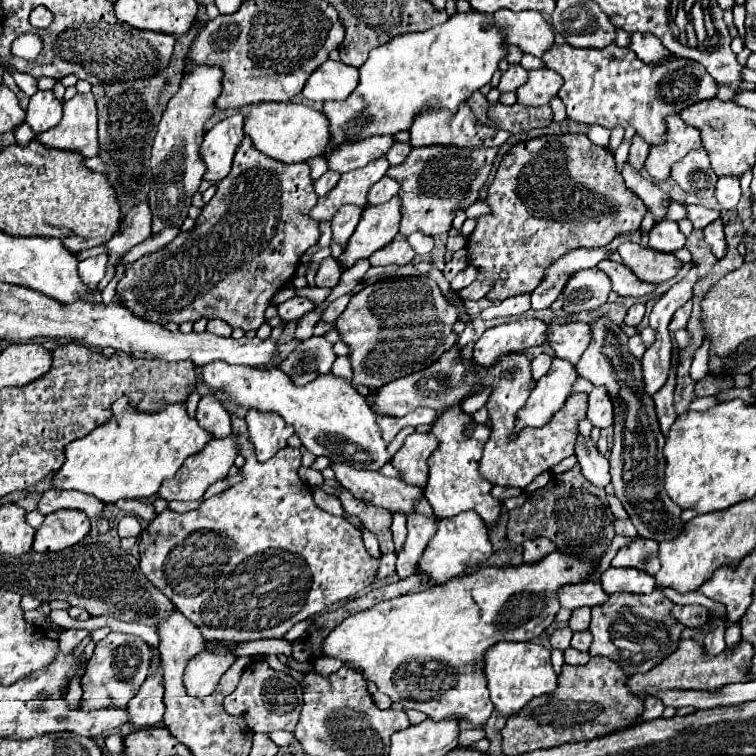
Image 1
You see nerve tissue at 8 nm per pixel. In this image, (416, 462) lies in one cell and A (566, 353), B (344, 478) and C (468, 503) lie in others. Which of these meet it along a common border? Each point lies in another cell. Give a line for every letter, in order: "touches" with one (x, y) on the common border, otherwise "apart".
A: apart
B: touches (410, 483)
C: touches (429, 456)

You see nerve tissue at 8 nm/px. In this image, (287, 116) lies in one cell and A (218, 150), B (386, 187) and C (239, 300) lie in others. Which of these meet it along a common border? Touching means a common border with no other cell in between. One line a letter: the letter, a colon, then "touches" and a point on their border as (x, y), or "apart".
A: touches (244, 121)
B: apart
C: touches (270, 156)

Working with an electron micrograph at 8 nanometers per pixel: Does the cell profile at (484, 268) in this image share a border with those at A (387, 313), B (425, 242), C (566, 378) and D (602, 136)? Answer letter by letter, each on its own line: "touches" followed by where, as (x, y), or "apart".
A: apart
B: apart
C: apart
D: touches (594, 142)

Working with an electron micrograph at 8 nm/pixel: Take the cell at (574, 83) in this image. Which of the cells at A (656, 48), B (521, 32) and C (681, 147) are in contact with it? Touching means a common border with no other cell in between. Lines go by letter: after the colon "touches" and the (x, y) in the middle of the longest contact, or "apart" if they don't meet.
A: touches (647, 62)
B: touches (548, 51)
C: touches (665, 128)

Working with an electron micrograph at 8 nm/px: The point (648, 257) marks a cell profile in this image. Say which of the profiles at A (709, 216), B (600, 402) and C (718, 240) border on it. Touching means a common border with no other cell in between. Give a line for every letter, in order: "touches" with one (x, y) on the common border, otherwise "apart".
A: apart
B: apart
C: apart

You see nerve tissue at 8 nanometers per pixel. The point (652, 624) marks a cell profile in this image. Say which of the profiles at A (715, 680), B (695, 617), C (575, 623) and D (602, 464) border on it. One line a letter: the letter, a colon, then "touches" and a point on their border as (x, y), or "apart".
A: touches (658, 663)
B: touches (675, 618)
C: touches (590, 619)
D: apart

